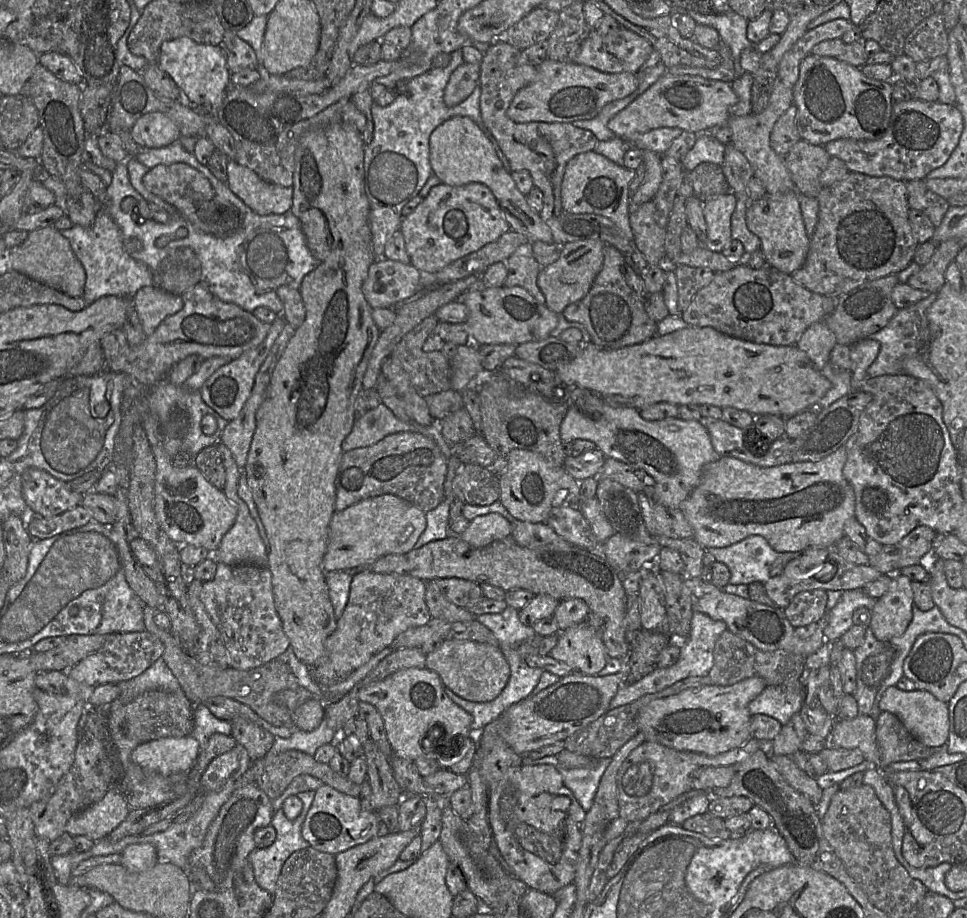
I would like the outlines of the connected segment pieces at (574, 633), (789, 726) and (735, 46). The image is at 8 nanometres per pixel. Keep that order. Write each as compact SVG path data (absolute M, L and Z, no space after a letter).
M589 617L585 622L560 631L557 643L548 656L566 663L580 674L596 675L605 667L609 658L601 637L601 627L602 622L599 619Z
M798 712L782 727L772 744L765 744L765 747L772 755L792 756L796 765L804 773L812 776L812 767L808 761L808 754L801 750L801 745L807 735L808 731L800 712Z
M731 9L719 13L702 15L694 11L686 11L697 24L712 27L717 30L720 42L727 45L732 53L735 68L735 78L745 73L739 64L741 52L747 48L755 47L747 38L748 20L737 15Z

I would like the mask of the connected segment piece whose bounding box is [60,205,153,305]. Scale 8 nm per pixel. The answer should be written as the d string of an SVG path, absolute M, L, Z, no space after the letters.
M101 205L90 227L73 225L60 232L69 240L85 269L86 282L82 297L87 305L107 295L133 298L140 288L153 285L152 271L126 252L120 228Z

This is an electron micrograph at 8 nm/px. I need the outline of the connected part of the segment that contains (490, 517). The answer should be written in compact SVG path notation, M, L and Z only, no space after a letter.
M489 513L476 516L459 537L471 546L480 548L504 540L510 536L511 530L512 525L505 517Z

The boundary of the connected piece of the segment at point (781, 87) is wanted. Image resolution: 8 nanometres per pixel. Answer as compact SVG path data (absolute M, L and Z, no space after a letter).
M779 78L774 82L768 105L759 114L750 113L745 116L731 116L727 125L732 131L732 145L747 158L754 176L766 188L767 194L783 194L796 191L789 171L785 164L785 157L778 155L770 145L770 134L781 115L793 105L793 88L785 85Z

